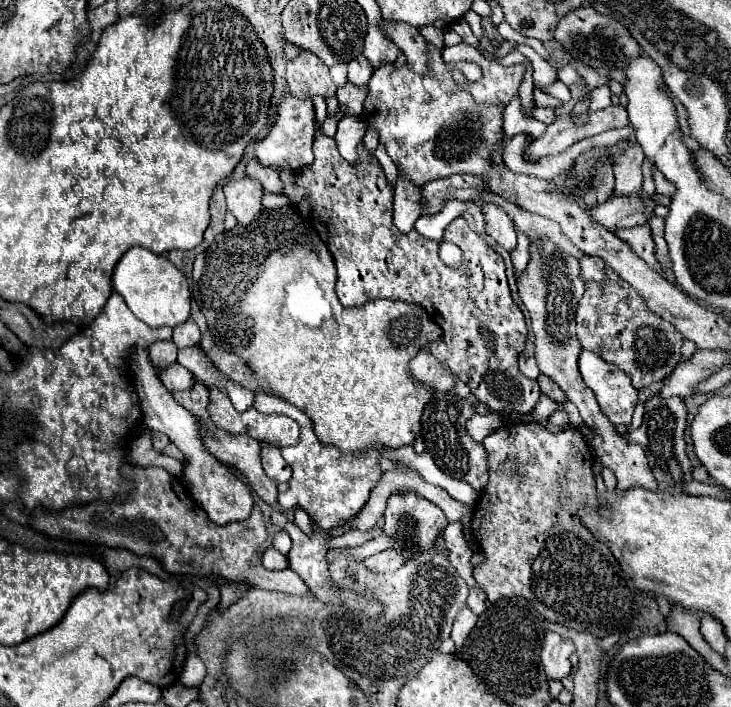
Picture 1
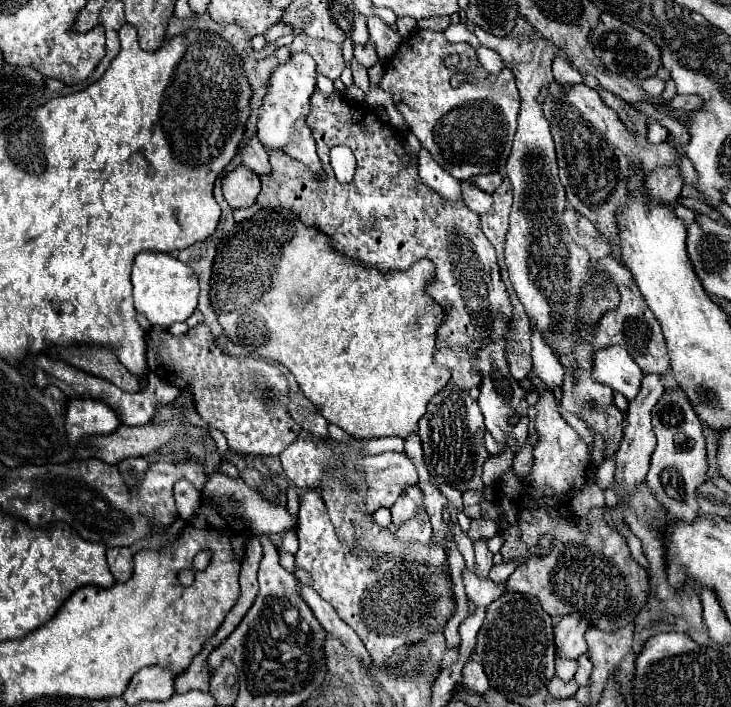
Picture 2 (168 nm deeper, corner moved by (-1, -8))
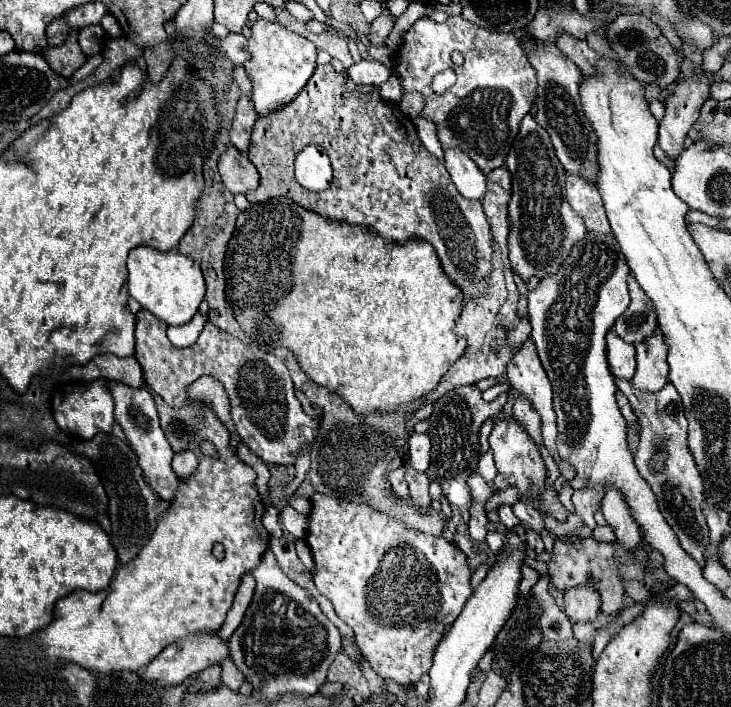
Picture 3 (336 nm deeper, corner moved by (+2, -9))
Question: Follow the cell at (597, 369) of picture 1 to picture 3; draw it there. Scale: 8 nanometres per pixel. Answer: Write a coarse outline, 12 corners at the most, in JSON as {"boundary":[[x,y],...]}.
{"boundary":[[606,335],[608,363],[618,379],[636,371],[634,345]]}

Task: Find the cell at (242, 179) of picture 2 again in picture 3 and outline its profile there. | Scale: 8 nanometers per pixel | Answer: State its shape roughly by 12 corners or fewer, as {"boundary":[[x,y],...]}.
{"boundary":[[228,145],[218,171],[234,195],[256,189],[260,175],[246,153]]}

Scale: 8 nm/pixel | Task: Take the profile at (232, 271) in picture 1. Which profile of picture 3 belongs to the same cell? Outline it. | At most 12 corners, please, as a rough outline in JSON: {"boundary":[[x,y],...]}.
{"boundary":[[278,197],[238,215],[228,303],[362,417],[466,349],[424,239]]}

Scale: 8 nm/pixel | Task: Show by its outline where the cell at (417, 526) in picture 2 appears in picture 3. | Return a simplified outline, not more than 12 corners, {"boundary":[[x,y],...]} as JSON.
{"boundary":[[406,465],[410,499],[420,511],[428,511],[430,493],[426,473]]}

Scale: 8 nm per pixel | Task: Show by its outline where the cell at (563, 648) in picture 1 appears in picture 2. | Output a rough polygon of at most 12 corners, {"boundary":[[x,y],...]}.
{"boundary":[[565,616],[555,626],[561,658],[577,660],[587,652],[587,622]]}

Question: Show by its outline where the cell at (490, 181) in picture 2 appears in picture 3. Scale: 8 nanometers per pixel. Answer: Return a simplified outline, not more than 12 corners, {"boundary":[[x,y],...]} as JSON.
{"boundary":[[506,167],[488,173],[488,179],[510,193],[510,173]]}

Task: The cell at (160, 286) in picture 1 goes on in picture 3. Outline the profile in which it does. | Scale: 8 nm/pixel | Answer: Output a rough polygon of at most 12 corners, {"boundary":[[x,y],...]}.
{"boundary":[[176,249],[130,251],[130,295],[168,325],[188,323],[206,291]]}

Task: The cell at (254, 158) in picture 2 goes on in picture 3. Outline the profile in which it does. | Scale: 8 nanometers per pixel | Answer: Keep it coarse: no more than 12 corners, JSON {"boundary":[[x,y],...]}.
{"boundary":[[248,95],[238,101],[230,141],[248,151],[258,119]]}

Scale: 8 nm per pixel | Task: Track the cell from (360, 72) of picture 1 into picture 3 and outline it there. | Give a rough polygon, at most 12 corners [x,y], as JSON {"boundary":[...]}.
{"boundary":[[390,11],[374,19],[368,31],[370,45],[384,45],[392,31],[394,17]]}

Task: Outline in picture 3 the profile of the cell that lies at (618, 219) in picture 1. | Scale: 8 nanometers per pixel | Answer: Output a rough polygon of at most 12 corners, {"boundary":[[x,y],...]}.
{"boundary":[[692,73],[666,101],[658,145],[676,159],[710,97],[712,73]]}

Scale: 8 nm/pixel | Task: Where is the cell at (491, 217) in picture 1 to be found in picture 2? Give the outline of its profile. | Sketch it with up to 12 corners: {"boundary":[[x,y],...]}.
{"boundary":[[469,180],[461,182],[465,206],[485,216],[493,206],[491,194]]}

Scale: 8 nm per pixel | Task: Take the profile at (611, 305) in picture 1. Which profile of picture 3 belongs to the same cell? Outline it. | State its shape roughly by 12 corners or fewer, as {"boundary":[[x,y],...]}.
{"boundary":[[634,277],[632,303],[614,323],[626,343],[648,339],[658,321]]}

